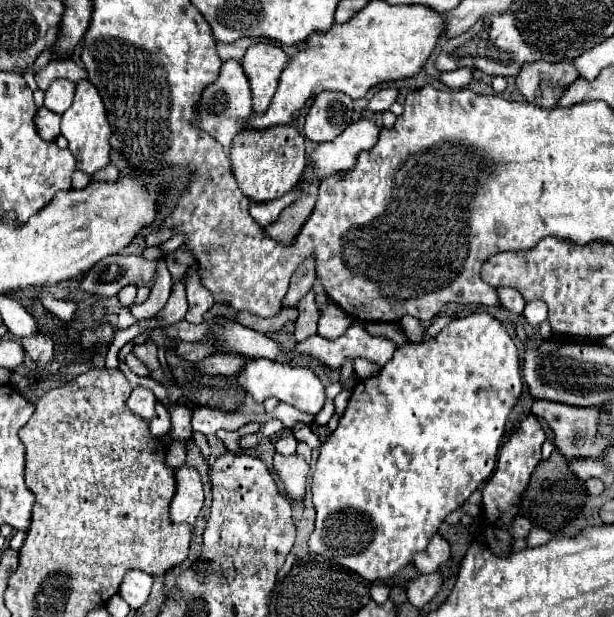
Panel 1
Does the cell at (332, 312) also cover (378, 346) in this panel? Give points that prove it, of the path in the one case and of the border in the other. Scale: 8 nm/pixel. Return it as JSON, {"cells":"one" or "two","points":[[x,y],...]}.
{"cells":"two","points":[[317,334],[329,340],[337,339],[348,330],[348,327],[350,327],[350,325],[353,324],[354,321]]}

